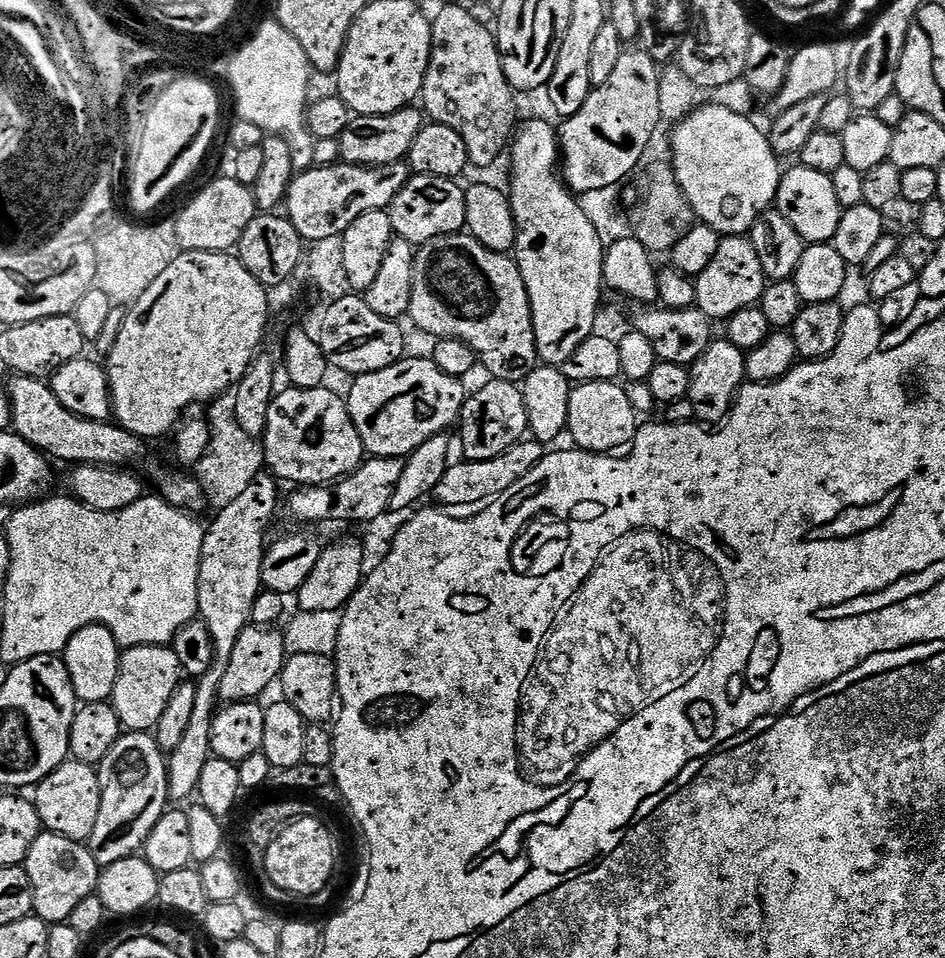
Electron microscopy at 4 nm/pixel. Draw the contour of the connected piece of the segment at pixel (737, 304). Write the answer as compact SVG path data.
M725 236L718 246L718 254L695 277L695 307L703 310L714 322L727 322L739 311L759 305L766 287L766 277L762 270L762 262L756 253L751 239L744 236Z

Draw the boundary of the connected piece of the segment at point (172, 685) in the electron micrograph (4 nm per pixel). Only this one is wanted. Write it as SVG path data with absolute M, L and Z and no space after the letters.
M151 644L126 648L120 657L120 673L117 674L110 703L128 732L151 733L181 683L180 659L171 647Z

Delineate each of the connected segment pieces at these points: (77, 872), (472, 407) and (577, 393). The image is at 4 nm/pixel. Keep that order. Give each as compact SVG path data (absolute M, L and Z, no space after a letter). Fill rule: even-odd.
M46 830L40 834L28 852L24 867L33 888L33 911L49 924L65 923L77 906L99 889L102 868L91 849L81 841L67 839L56 832Z
M495 378L487 381L476 393L469 395L464 401L464 409L460 412L458 429L460 428L460 444L464 447L463 454L469 461L488 460L503 456L504 452L510 450L529 435L528 411L524 401L523 391L517 385L511 384L509 380L497 380Z
M611 380L576 384L570 394L567 435L581 452L612 454L615 448L627 449L636 439L638 411L619 383Z

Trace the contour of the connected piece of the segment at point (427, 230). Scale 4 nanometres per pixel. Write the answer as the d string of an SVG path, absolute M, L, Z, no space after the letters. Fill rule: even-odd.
M413 175L403 190L396 195L394 202L389 204L386 211L392 220L394 233L399 239L408 240L413 246L423 246L432 240L443 236L454 236L463 233L466 228L466 198L465 189L455 179L438 176Z

